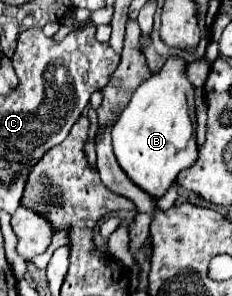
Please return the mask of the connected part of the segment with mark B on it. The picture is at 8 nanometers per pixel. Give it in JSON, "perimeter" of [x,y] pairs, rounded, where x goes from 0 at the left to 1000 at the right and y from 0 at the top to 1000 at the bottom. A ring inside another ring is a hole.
{"perimeter":[[[737,196],[711,209],[685,250],[634,264],[565,324],[556,358],[522,378],[513,405],[478,432],[487,520],[522,561],[522,574],[582,615],[608,642],[625,642],[651,669],[694,669],[728,628],[763,608],[772,581],[823,568],[849,541],[849,439],[841,439],[841,345],[832,345],[832,291],[797,257],[797,209],[780,196]]]}

